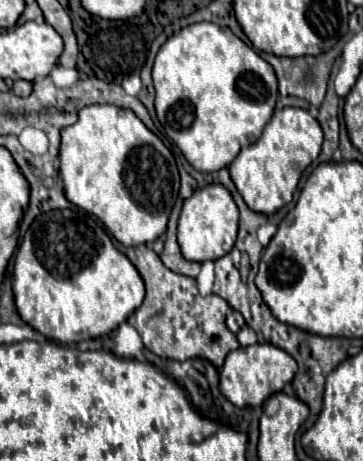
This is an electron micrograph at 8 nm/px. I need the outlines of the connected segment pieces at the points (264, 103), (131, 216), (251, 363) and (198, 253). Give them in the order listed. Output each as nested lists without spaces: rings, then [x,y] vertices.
[[[194,23],[172,35],[156,55],[152,81],[156,89],[156,115],[166,135],[178,145],[188,163],[202,173],[228,167],[244,145],[254,143],[270,121],[278,97],[278,81],[272,65],[238,39],[230,27],[216,23]]]
[[[88,105],[74,125],[62,129],[60,179],[68,201],[96,215],[126,247],[150,243],[166,231],[180,189],[170,149],[130,109],[114,105]]]
[[[254,343],[248,347],[238,347],[228,353],[226,363],[220,369],[220,391],[226,399],[230,399],[236,407],[260,407],[272,393],[284,389],[286,383],[292,381],[296,373],[296,361],[270,343]]]
[[[210,183],[202,189],[196,189],[190,199],[184,201],[180,221],[178,221],[178,243],[186,259],[206,261],[226,255],[238,233],[238,207],[232,193],[222,183]]]

